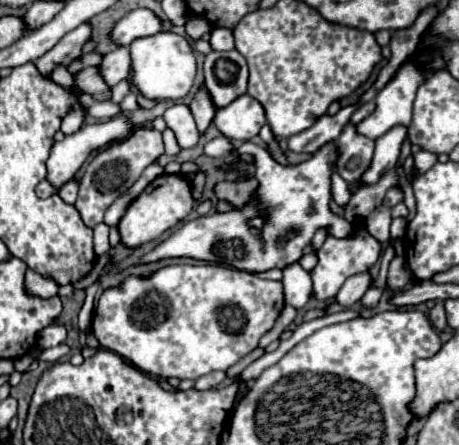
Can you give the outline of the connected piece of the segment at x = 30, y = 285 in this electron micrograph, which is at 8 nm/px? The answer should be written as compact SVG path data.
M27 270L27 276L25 276L25 288L29 294L33 296L43 296L43 298L51 298L51 296L57 296L57 288L59 284L53 280L53 278L47 278L47 276L41 276L39 272L35 270Z

